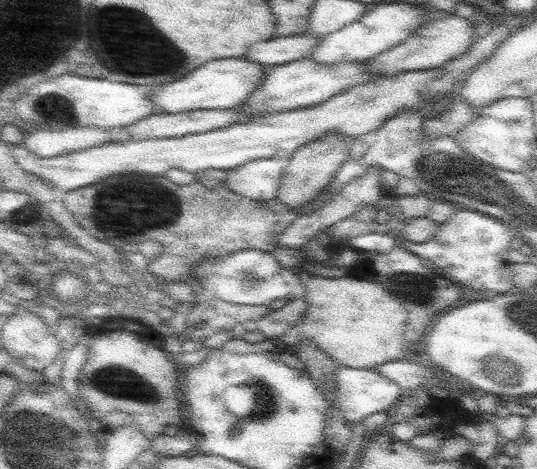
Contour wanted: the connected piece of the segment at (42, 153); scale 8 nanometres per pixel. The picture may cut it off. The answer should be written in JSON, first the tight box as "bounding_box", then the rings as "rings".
{"bounding_box":[22,125,112,159],"rings":[[[96,125],[64,132],[42,132],[40,129],[40,134],[36,130],[27,132],[22,144],[41,159],[51,159],[108,143],[111,136],[112,129],[104,130]]]}

